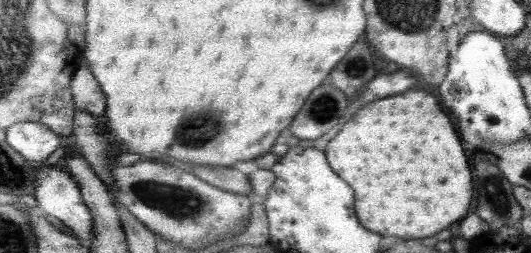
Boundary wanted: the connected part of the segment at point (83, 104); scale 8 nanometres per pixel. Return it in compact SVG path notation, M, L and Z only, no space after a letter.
M87 65L79 66L72 80L72 91L76 108L95 116L104 116L108 102L105 91Z

